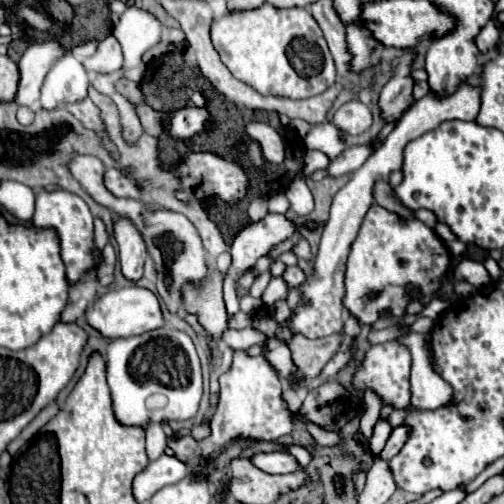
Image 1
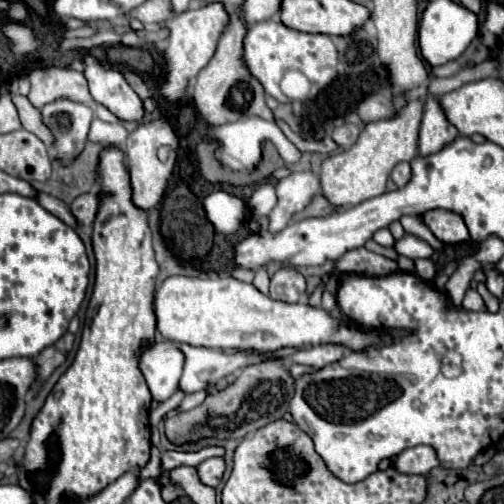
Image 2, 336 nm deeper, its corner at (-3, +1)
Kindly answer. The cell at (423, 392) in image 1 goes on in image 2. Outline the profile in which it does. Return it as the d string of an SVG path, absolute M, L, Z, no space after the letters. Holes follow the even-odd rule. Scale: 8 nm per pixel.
M423 445L409 447L393 459L395 471L399 471L403 475L425 475L427 471L431 471L437 465L439 465L439 461L435 459L435 451L431 451L431 447L423 447Z

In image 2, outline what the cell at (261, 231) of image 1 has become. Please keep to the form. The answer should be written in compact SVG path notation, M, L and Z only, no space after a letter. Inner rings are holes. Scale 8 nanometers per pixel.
M433 209L421 215L421 221L431 229L431 233L443 243L461 243L469 239L469 231L463 219L451 211Z

